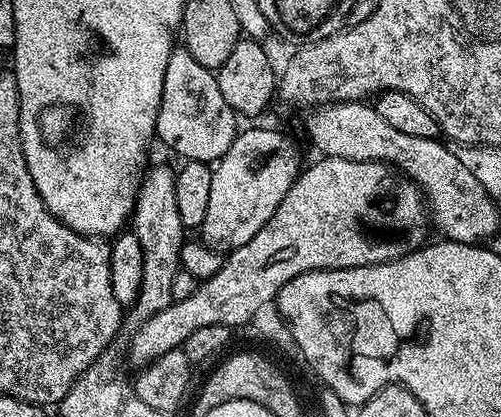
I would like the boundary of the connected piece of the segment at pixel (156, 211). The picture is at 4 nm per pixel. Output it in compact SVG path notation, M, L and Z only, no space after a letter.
M151 164L147 168L138 197L134 200L132 231L140 239L144 251L144 275L140 279L140 295L132 307L135 322L147 321L152 315L164 311L172 304L172 283L182 268L182 242L187 240L188 230L182 224L180 211L176 204L175 170L166 165Z

